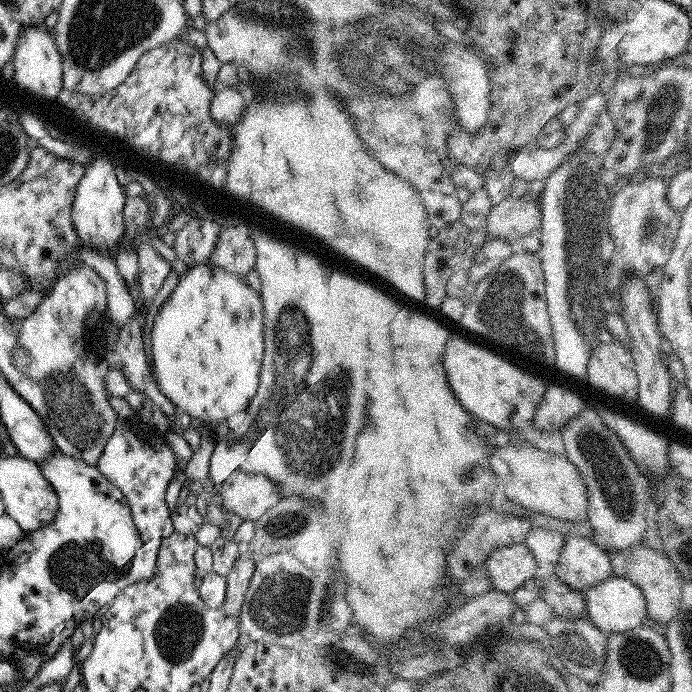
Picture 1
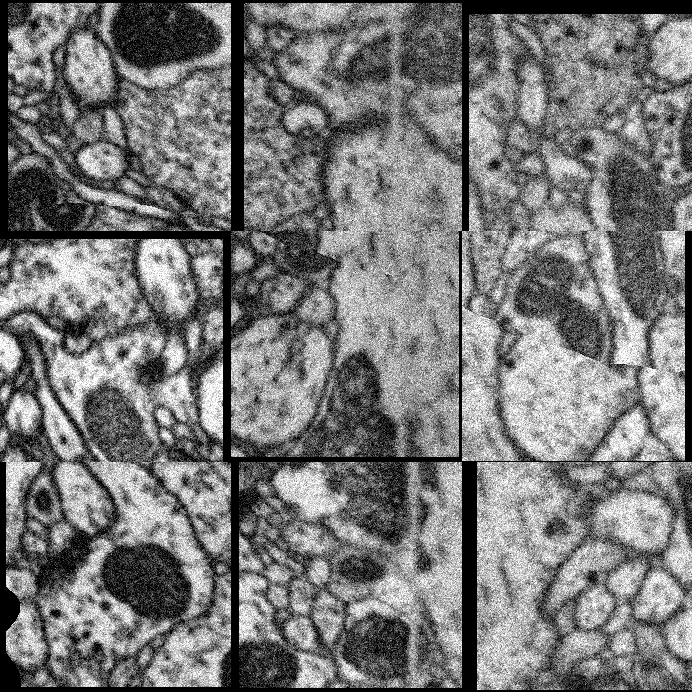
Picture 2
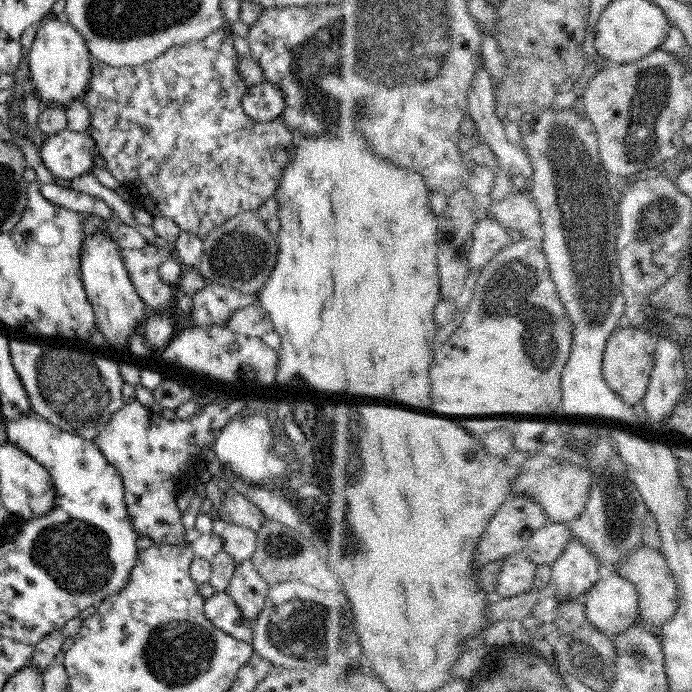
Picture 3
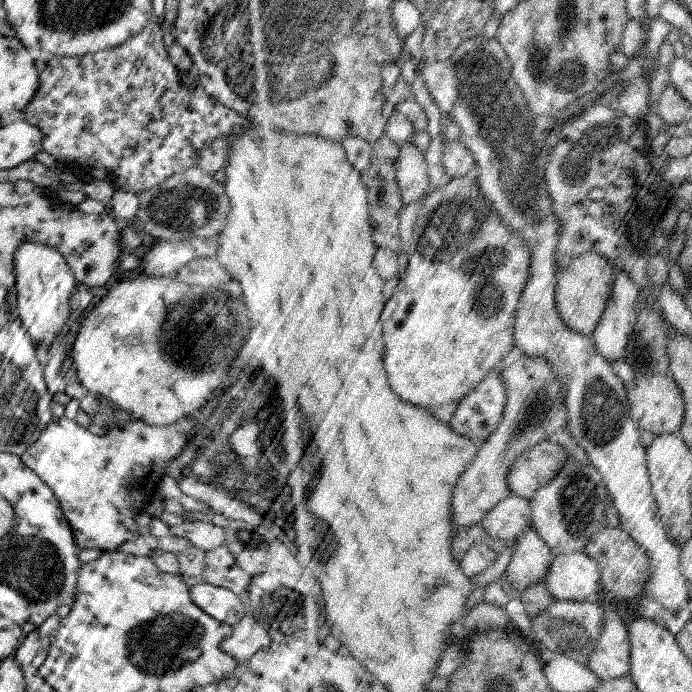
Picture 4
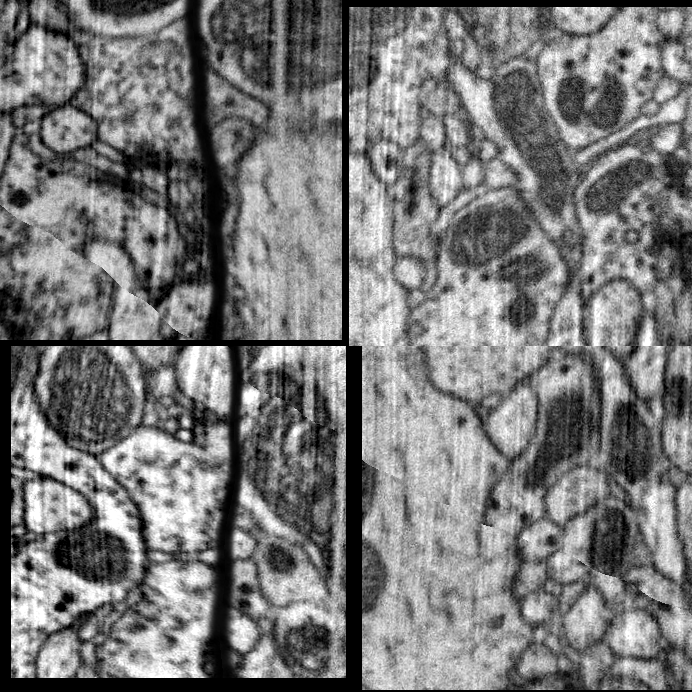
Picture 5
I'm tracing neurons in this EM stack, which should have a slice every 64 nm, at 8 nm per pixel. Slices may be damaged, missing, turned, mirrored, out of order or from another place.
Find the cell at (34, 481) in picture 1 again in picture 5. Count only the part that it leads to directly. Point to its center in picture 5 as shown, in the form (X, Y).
(54, 508)

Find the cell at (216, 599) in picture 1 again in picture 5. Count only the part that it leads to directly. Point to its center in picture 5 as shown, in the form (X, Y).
(238, 631)

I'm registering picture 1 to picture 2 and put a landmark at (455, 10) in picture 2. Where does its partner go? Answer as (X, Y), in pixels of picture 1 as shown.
(388, 27)

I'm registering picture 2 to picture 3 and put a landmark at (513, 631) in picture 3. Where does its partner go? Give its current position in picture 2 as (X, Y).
(595, 665)

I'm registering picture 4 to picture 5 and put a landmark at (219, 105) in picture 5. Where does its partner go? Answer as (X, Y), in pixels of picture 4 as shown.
(212, 119)

